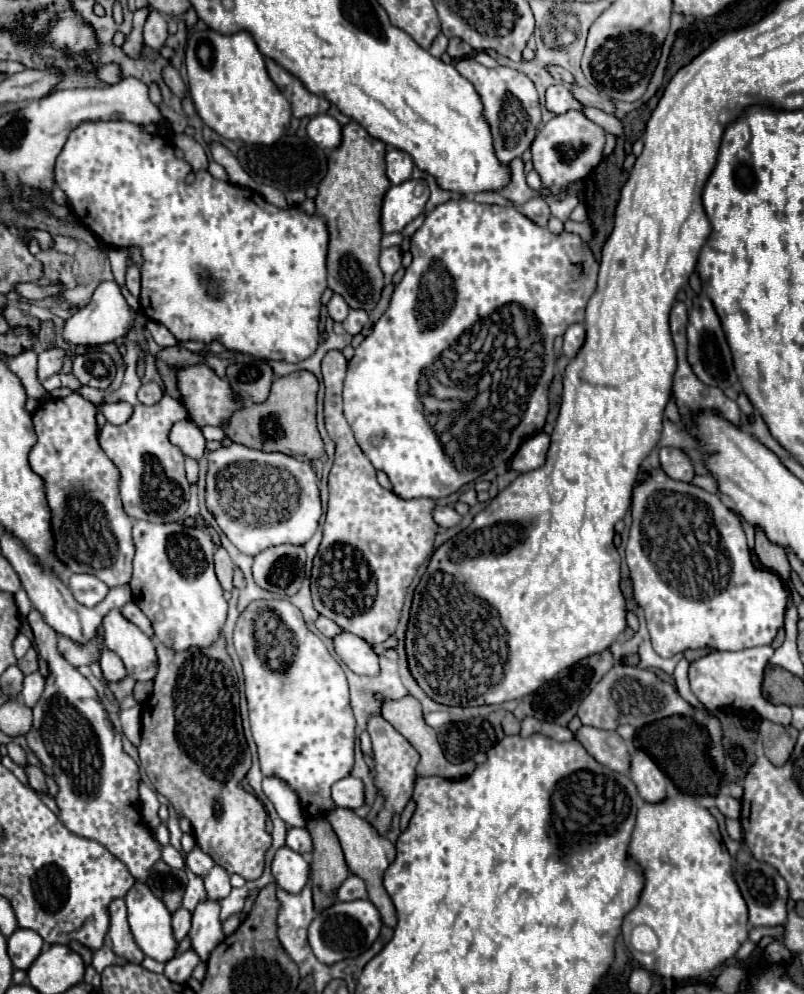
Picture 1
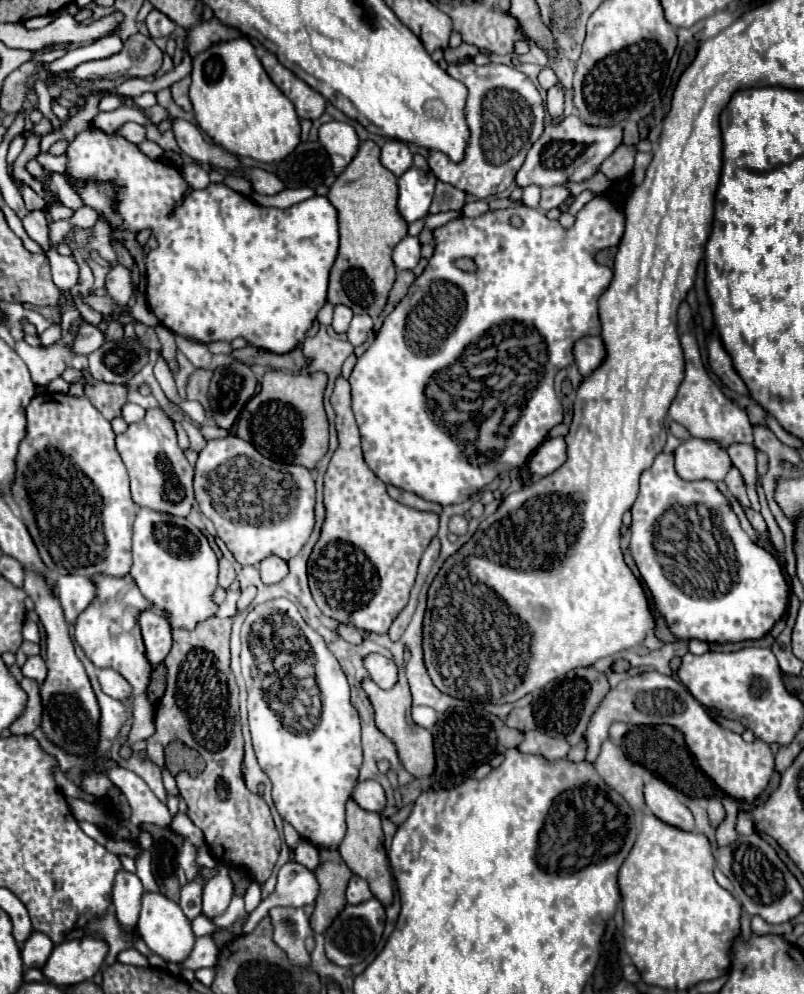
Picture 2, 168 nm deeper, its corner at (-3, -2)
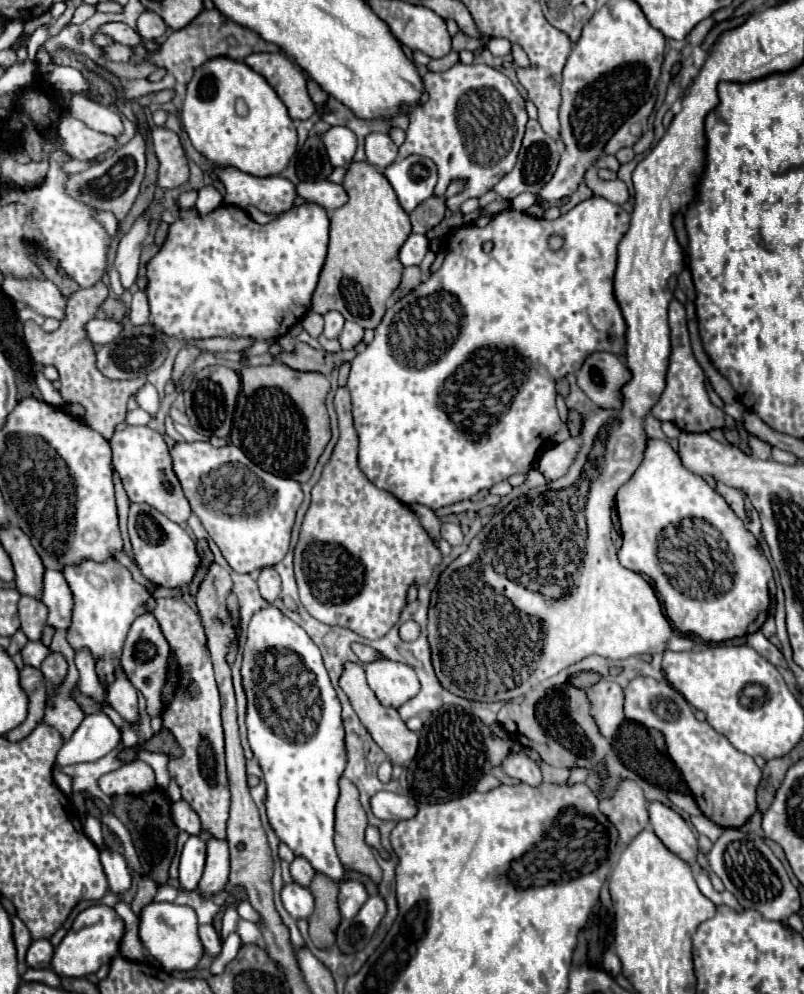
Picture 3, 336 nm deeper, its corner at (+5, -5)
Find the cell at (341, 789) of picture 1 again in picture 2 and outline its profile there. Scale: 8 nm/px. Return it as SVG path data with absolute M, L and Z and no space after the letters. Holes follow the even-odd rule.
M366 780L366 782L360 782L354 792L352 792L352 798L364 808L364 810L370 810L370 812L382 812L386 808L386 794L382 790L382 786L374 780Z

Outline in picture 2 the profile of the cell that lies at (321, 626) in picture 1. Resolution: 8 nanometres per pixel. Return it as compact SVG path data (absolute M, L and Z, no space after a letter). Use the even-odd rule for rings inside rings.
M340 626L338 628L338 632L350 642L350 644L362 644L364 642L364 638L362 638L362 634L360 634L360 630L356 630L354 626Z

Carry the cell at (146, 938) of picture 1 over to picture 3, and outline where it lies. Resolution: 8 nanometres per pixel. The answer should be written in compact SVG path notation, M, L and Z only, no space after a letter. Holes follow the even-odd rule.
M150 903L140 911L140 939L148 953L160 961L164 971L190 971L204 955L204 947L198 937L196 913L190 907L176 903Z

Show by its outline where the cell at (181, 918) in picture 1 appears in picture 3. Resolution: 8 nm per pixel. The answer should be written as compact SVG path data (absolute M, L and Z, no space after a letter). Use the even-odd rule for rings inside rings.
M190 837L180 855L180 891L196 891L198 881L204 871L206 861L206 843L200 837Z

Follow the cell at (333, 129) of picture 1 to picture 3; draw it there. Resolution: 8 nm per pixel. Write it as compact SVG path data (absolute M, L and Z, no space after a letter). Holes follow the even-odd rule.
M330 127L322 135L328 159L332 167L346 167L350 165L356 153L356 135L348 127Z

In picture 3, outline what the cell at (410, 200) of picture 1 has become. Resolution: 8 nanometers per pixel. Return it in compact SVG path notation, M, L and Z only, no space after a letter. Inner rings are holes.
M410 155L402 161L394 161L384 169L386 179L398 195L398 203L410 213L424 199L434 195L436 165L428 157Z

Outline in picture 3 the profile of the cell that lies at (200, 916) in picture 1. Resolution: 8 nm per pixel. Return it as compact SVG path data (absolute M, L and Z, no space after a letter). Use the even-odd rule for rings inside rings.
M200 835L206 841L208 847L208 857L206 857L206 869L200 879L200 895L204 899L212 899L216 893L224 891L228 883L228 843L220 839L212 839L210 835Z

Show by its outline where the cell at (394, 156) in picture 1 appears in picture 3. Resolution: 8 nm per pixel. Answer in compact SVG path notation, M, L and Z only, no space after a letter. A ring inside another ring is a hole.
M370 133L366 137L366 159L376 169L384 171L388 165L392 165L396 161L396 155L398 155L398 147L394 145L394 141L388 135Z

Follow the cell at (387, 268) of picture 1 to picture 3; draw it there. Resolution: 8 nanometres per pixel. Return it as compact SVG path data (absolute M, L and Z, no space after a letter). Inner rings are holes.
M410 235L406 239L406 243L400 247L400 253L398 253L398 259L404 267L412 267L412 265L420 265L424 255L428 251L428 239L426 235Z

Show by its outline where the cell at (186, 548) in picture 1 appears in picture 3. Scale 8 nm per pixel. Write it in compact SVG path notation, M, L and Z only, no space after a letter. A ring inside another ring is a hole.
M132 503L128 515L128 533L132 543L132 559L138 565L140 573L164 589L180 589L188 585L200 565L196 545L190 535L166 515L158 513L146 503Z

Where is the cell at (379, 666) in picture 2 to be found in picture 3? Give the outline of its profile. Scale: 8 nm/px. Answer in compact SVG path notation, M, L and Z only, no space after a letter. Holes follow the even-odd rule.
M388 659L368 663L366 679L370 689L380 699L380 703L388 707L400 707L410 697L414 697L420 689L420 683L412 667Z

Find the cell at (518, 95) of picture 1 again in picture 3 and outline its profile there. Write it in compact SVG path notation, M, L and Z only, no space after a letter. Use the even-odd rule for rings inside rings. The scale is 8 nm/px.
M456 63L442 73L426 73L428 103L410 113L410 127L398 157L424 155L438 167L436 195L444 195L452 181L462 179L464 191L446 199L452 213L470 197L488 193L508 171L512 171L528 123L526 101L516 85L488 65Z

